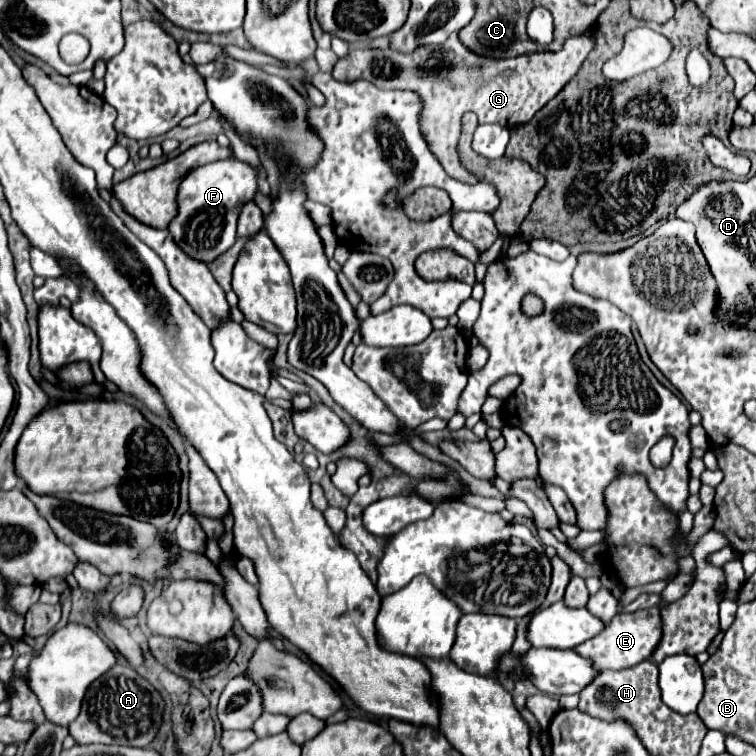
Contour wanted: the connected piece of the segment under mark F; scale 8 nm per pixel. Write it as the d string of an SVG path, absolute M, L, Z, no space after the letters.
M216 160L192 170L178 188L178 214L168 224L174 242L182 252L200 262L214 262L236 242L236 218L240 206L254 198L258 184L252 166L236 160Z

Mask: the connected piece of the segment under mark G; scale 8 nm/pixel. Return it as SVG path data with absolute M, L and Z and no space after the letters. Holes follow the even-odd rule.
M590 26L590 28L588 28L588 30L584 30L582 34L578 34L578 36L572 36L572 38L568 38L568 40L564 42L564 48L562 48L562 52L532 52L532 54L526 54L526 56L518 56L518 58L506 58L506 60L488 60L488 58L484 56L478 56L470 52L460 42L458 38L458 33L456 32L450 35L450 38L446 40L446 44L442 44L442 46L424 46L424 48L418 48L416 52L412 52L412 54L400 54L400 52L392 52L392 50L366 50L366 48L352 48L352 52L350 52L350 56L348 56L348 58L342 58L342 60L338 60L338 64L336 64L336 66L334 66L334 70L332 70L332 76L334 76L334 78L336 78L338 82L356 82L356 80L366 80L366 82L372 82L372 84L374 84L376 88L382 88L382 90L410 90L410 92L416 92L416 94L418 94L418 96L422 98L422 112L420 112L420 128L422 128L422 134L424 134L424 140L426 140L428 148L432 150L432 154L434 154L434 156L438 158L438 162L442 164L442 168L444 168L444 170L446 170L446 172L448 172L448 174L450 174L452 178L458 178L458 180L462 180L462 182L466 182L466 184L476 184L476 182L478 182L478 180L476 180L476 176L468 174L468 172L466 172L466 170L464 170L464 168L460 166L460 160L458 160L458 152L456 152L456 140L458 140L458 136L460 136L460 118L462 118L462 114L464 114L464 112L468 112L468 110L472 110L472 112L476 112L476 116L478 116L478 122L480 122L480 124L500 124L500 126L504 126L504 128L514 128L516 124L524 124L524 122L528 122L528 120L530 120L530 118L532 118L532 116L534 116L534 114L536 114L536 112L538 112L538 110L540 110L540 108L542 108L542 106L544 106L546 102L550 102L550 100L552 100L552 98L554 98L554 96L556 96L556 94L558 94L558 92L560 92L560 90L562 90L562 88L564 88L564 86L566 86L566 84L568 84L568 82L570 82L570 80L572 80L572 78L574 78L574 76L578 74L578 70L580 70L582 62L584 62L586 58L588 58L590 50L594 48L594 32L596 32L596 26ZM432 54L435 54L436 57L436 68L434 68L434 64L432 64L432 66L430 66L430 70L436 70L436 72L430 72L430 74L426 74L426 72L424 72L424 70L426 70L426 56L432 56Z

